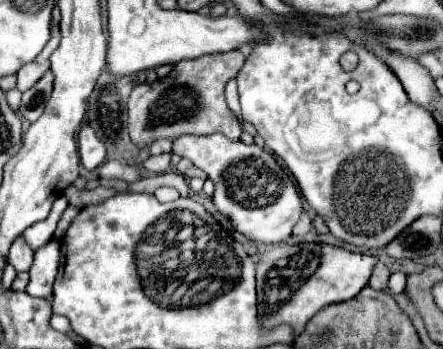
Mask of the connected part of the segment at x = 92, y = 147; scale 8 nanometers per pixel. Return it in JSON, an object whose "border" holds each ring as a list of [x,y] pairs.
{"border":[[[85,125],[79,135],[77,135],[77,141],[79,141],[79,155],[81,155],[81,163],[85,169],[95,169],[103,163],[105,159],[105,147],[103,143],[97,139],[95,131]]]}

